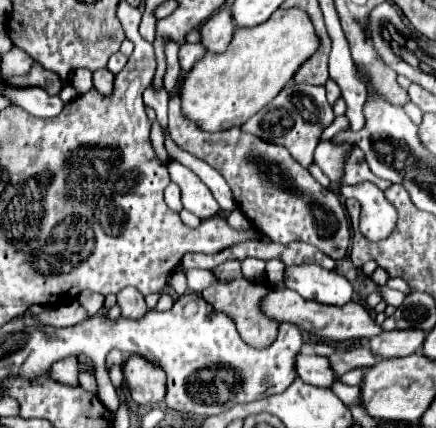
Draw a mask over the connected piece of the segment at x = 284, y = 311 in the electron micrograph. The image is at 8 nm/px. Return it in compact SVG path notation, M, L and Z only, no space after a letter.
M285 288L285 290L273 290L263 300L263 312L279 322L291 322L303 328L305 332L317 334L321 338L329 338L335 342L341 340L353 340L353 338L371 338L381 334L381 326L373 320L373 316L357 302L347 302L345 306L325 306L319 302L311 302L301 298L297 292Z

